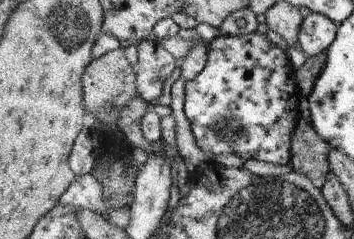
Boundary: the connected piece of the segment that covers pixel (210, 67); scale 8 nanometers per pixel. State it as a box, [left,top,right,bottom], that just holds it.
[184,35,298,165]

